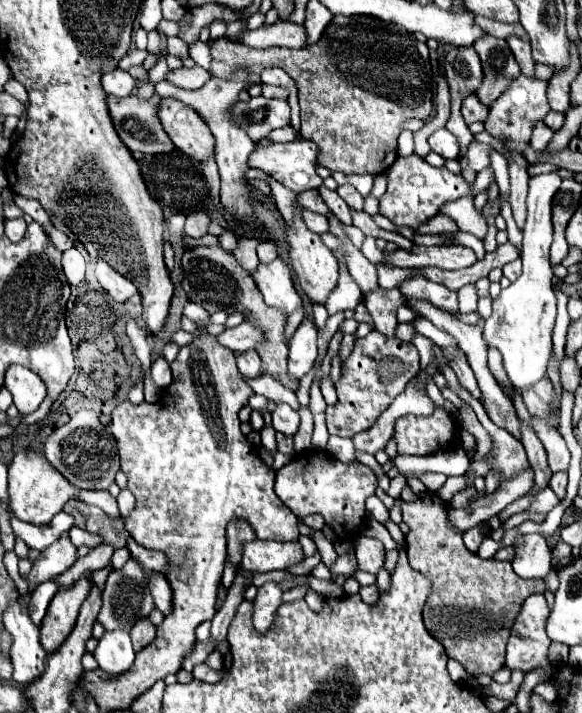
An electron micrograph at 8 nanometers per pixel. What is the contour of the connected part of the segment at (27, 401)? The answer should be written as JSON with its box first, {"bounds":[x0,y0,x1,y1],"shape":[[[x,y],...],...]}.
{"bounds":[5,365,45,413],"shape":[[[11,365],[5,373],[5,387],[13,395],[13,403],[19,413],[33,413],[45,399],[45,383],[39,375],[25,369],[23,365]]]}

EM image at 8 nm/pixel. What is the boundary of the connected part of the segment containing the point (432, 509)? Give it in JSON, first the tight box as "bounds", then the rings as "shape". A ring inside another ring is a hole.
{"bounds":[403,493,545,675],"shape":[[[423,493],[413,503],[403,503],[403,521],[409,525],[409,533],[405,537],[407,543],[407,557],[413,569],[423,573],[433,581],[433,593],[423,607],[423,621],[427,631],[445,647],[447,655],[457,659],[467,673],[471,675],[493,675],[503,667],[505,647],[509,629],[523,605],[523,601],[533,593],[543,593],[545,583],[541,579],[521,579],[513,573],[513,567],[507,561],[497,559],[481,559],[477,553],[471,553],[461,539],[461,533],[449,521],[449,509],[445,501],[437,493]]]}

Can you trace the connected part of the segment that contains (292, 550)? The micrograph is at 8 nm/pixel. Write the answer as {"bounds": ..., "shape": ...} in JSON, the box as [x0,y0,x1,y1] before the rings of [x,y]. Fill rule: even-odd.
{"bounds":[241,539,305,573],"shape":[[[255,539],[243,547],[241,567],[251,573],[269,573],[279,569],[289,569],[305,559],[299,541],[279,543],[279,541],[261,541]]]}

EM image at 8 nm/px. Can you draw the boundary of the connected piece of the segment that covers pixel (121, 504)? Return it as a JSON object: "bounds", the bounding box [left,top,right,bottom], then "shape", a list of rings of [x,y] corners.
{"bounds":[116,488,136,517],"shape":[[[126,488],[121,490],[116,499],[121,516],[127,517],[135,507],[136,500],[134,495]]]}

